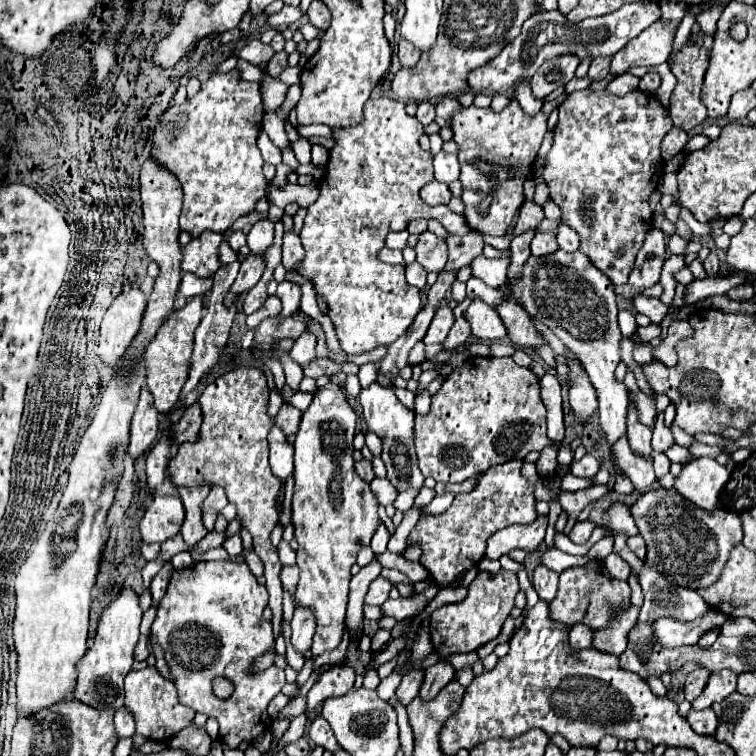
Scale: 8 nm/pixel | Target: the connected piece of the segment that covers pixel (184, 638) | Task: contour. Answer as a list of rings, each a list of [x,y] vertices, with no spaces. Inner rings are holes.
[[[234,561],[194,563],[188,569],[172,573],[168,591],[158,605],[156,621],[150,627],[150,633],[164,649],[164,659],[168,663],[172,681],[178,689],[180,703],[194,709],[196,713],[214,717],[220,725],[220,739],[230,749],[238,749],[240,743],[244,741],[252,743],[268,729],[268,723],[272,721],[268,715],[268,703],[286,685],[284,669],[276,665],[270,665],[266,671],[252,673],[254,661],[260,655],[274,651],[272,623],[262,619],[262,611],[266,609],[266,605],[268,605],[268,591],[264,585],[256,581],[256,577],[252,575],[246,563],[234,563]],[[218,677],[226,677],[234,685],[234,693],[228,699],[220,699],[212,691],[212,681]]]

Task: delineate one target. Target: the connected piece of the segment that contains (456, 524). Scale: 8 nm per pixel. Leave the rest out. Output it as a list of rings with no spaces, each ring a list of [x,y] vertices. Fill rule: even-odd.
[[[512,459],[510,463],[490,467],[476,481],[476,487],[470,493],[458,493],[454,503],[438,517],[426,517],[420,521],[420,527],[408,537],[410,543],[422,545],[420,563],[428,569],[436,585],[444,587],[458,579],[468,567],[474,567],[486,549],[486,541],[492,533],[514,525],[514,523],[532,523],[536,519],[536,499],[532,485],[520,475],[522,461]]]

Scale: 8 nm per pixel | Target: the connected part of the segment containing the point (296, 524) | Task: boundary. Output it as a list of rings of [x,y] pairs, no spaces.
[[[328,383],[314,393],[314,401],[302,413],[300,429],[294,441],[294,501],[292,501],[292,527],[294,537],[298,541],[298,569],[300,579],[296,587],[296,601],[298,607],[310,607],[316,615],[316,635],[312,645],[312,657],[306,659],[304,667],[298,673],[296,683],[304,684],[314,667],[314,659],[326,651],[334,651],[344,635],[344,615],[348,603],[348,583],[352,579],[352,565],[356,563],[356,553],[360,545],[370,543],[376,525],[378,525],[378,501],[370,491],[370,485],[364,483],[358,473],[354,471],[354,429],[356,429],[356,415],[346,401],[344,391]]]

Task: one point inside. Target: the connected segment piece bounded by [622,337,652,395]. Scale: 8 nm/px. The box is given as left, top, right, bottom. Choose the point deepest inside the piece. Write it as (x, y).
(627, 344)

